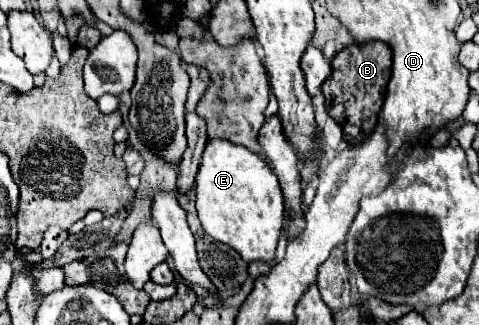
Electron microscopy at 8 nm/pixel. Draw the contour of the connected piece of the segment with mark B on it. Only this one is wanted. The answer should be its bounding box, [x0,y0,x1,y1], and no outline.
[323,42,391,144]

